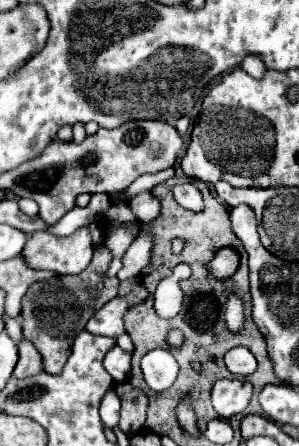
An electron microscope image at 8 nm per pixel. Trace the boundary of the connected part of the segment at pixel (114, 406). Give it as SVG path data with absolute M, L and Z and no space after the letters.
M108 390L100 404L100 418L108 428L114 428L118 424L118 412L120 412L120 398L114 390Z

